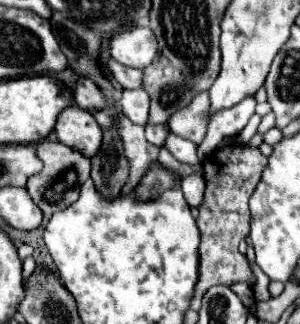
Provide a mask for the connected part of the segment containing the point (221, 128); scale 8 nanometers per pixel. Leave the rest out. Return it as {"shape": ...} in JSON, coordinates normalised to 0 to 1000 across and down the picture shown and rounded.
{"shape":[[[820,299],[813,318],[793,318],[787,330],[740,343],[713,361],[713,373],[700,373],[693,386],[693,404],[687,404],[687,423],[680,435],[660,448],[660,478],[667,478],[667,503],[693,491],[693,478],[727,454],[727,441],[740,429],[767,429],[767,423],[787,423],[807,410],[807,398],[820,392],[827,367],[847,355],[847,330],[853,330],[853,312],[847,299]]]}

